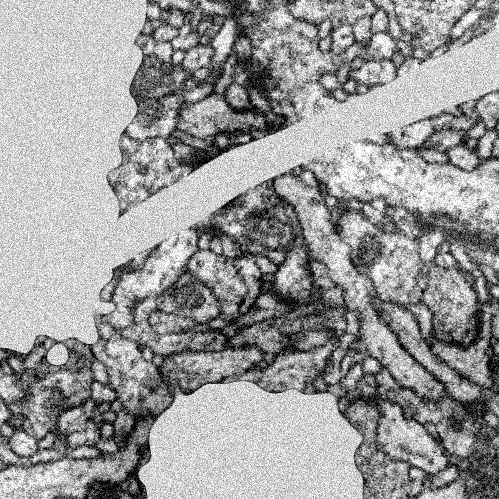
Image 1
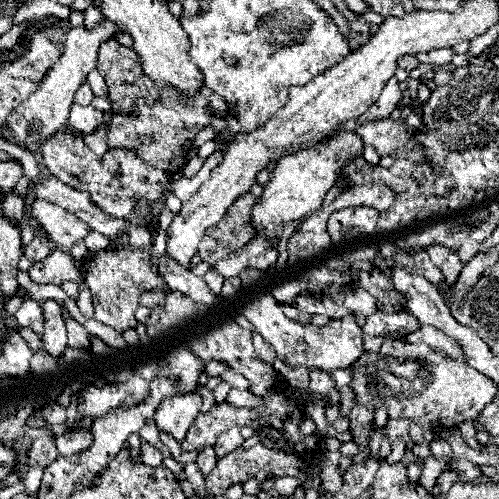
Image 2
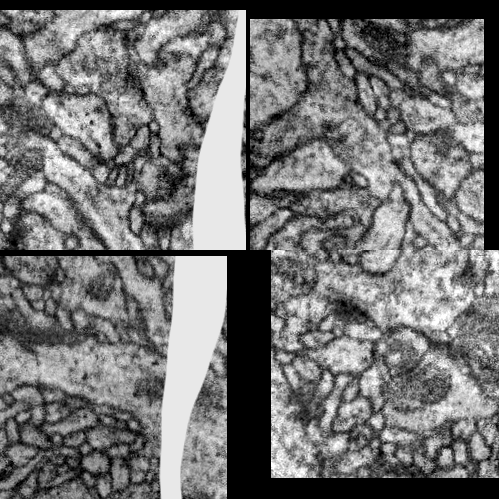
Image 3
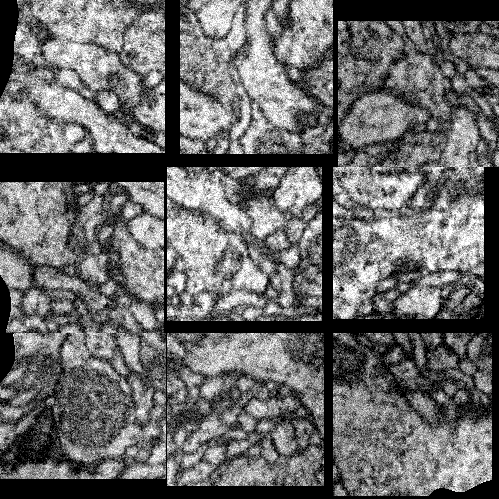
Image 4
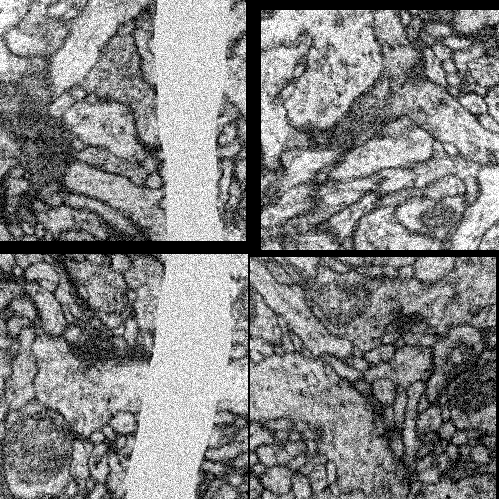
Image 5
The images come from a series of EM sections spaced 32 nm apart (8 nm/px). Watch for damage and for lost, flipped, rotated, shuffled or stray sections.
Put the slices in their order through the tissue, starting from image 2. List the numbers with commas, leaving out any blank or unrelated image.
2, 1, 5, 3, 4

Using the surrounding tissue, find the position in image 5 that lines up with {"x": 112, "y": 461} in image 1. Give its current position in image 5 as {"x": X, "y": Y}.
{"x": 434, "y": 38}

